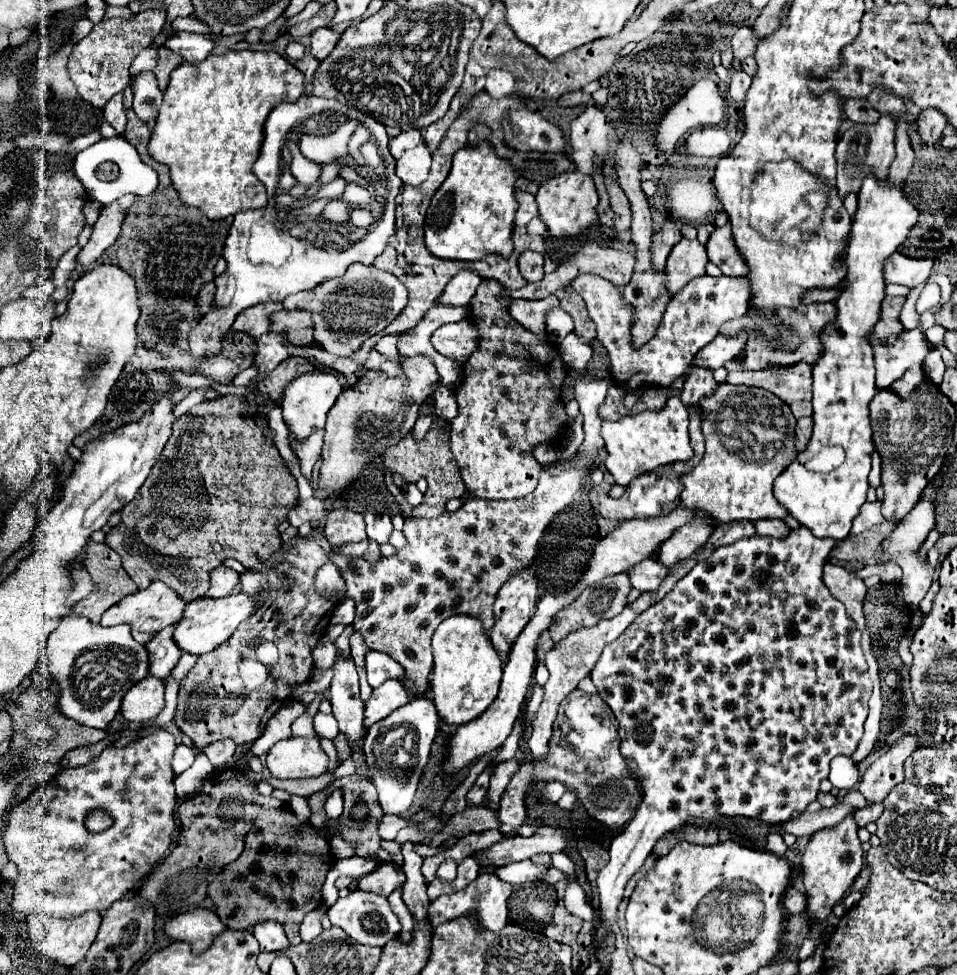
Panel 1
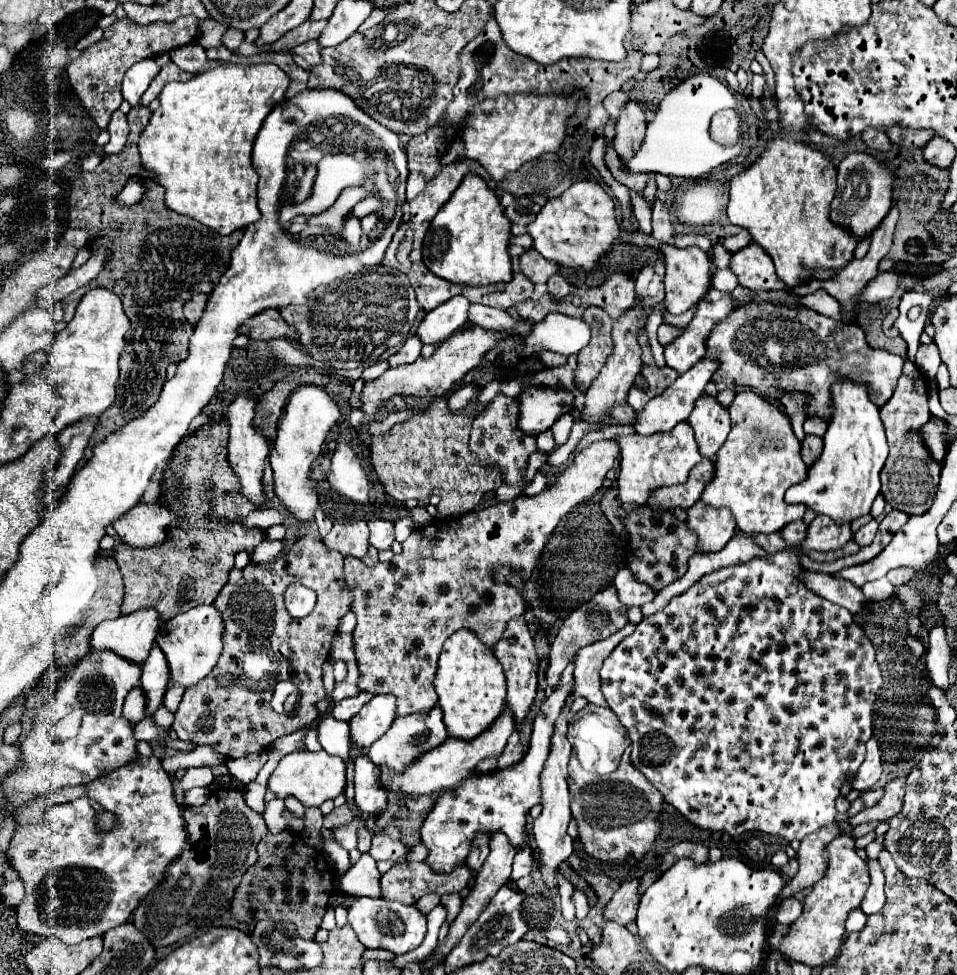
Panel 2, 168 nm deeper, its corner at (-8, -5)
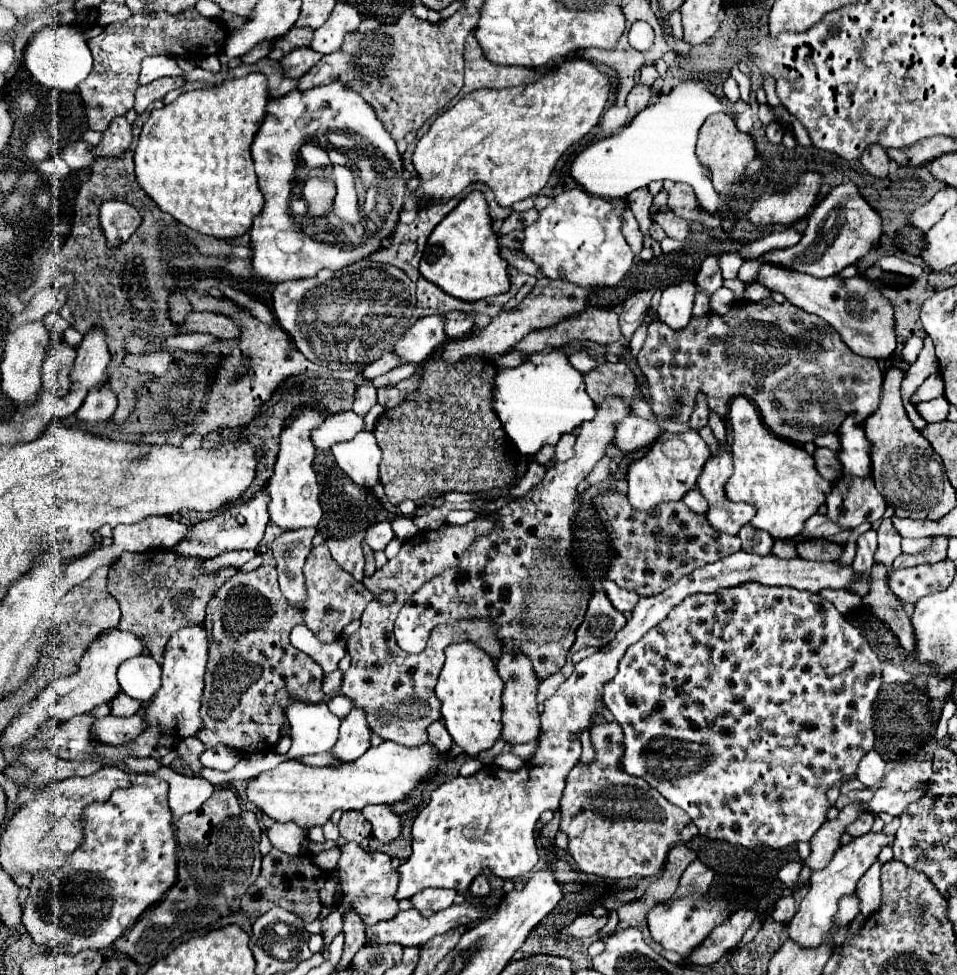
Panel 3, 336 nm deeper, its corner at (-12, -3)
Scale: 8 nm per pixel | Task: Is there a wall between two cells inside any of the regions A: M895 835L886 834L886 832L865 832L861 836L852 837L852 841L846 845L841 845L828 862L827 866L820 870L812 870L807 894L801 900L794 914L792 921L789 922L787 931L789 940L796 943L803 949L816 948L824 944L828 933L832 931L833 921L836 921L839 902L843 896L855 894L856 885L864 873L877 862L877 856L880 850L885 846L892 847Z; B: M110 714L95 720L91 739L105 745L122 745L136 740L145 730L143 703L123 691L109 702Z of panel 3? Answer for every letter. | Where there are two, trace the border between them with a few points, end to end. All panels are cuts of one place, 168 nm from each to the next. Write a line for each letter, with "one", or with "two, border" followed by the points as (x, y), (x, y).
A: one
B: two, border (142, 709), (129, 716), (110, 714)

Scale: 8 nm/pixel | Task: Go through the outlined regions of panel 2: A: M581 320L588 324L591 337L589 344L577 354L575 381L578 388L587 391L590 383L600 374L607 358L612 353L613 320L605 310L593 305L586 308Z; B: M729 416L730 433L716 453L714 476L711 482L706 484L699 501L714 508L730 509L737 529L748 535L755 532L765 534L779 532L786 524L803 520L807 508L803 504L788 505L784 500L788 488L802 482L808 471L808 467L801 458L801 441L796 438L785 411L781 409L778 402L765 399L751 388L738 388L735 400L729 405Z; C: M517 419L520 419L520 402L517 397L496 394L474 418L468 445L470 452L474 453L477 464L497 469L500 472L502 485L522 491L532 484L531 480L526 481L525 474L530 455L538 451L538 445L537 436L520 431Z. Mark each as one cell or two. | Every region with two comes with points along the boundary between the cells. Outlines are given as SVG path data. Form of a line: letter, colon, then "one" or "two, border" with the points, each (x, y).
A: one
B: one
C: one

